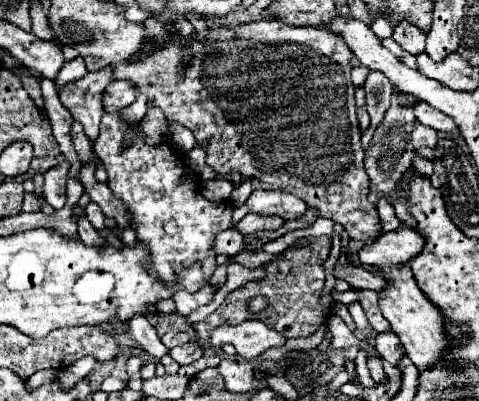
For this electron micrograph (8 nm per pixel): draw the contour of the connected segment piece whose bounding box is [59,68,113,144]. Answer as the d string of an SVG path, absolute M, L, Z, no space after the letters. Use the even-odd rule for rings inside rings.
M103 68L99 72L89 72L83 78L69 82L59 88L61 104L71 112L71 116L83 124L89 142L99 136L99 122L103 116L103 90L113 80L113 70Z

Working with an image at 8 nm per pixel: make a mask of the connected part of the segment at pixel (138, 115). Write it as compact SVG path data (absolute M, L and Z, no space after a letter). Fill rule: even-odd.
M140 94L133 104L122 109L121 119L128 124L137 123L145 117L147 110L147 97Z

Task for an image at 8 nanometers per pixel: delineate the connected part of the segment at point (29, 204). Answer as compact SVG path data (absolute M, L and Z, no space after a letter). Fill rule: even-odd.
M25 193L22 204L24 212L34 213L39 212L41 209L42 200L34 195L34 193Z

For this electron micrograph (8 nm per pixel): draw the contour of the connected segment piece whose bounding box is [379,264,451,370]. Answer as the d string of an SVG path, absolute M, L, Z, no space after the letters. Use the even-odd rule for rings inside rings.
M407 264L403 266L387 266L381 268L381 276L387 282L387 290L379 294L379 308L383 316L389 320L391 330L399 336L401 344L405 346L405 354L411 358L411 362L425 370L429 366L435 366L441 356L445 356L451 348L451 340L445 334L443 316L441 312L431 306L431 302L425 298L425 294L415 284L415 278L411 274L411 268Z

